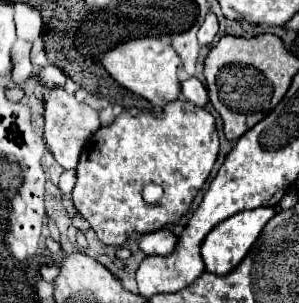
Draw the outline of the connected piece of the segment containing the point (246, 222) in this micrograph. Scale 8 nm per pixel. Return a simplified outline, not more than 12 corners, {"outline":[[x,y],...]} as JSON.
{"outline":[[273,207],[241,211],[205,237],[201,257],[227,275],[249,253]]}

